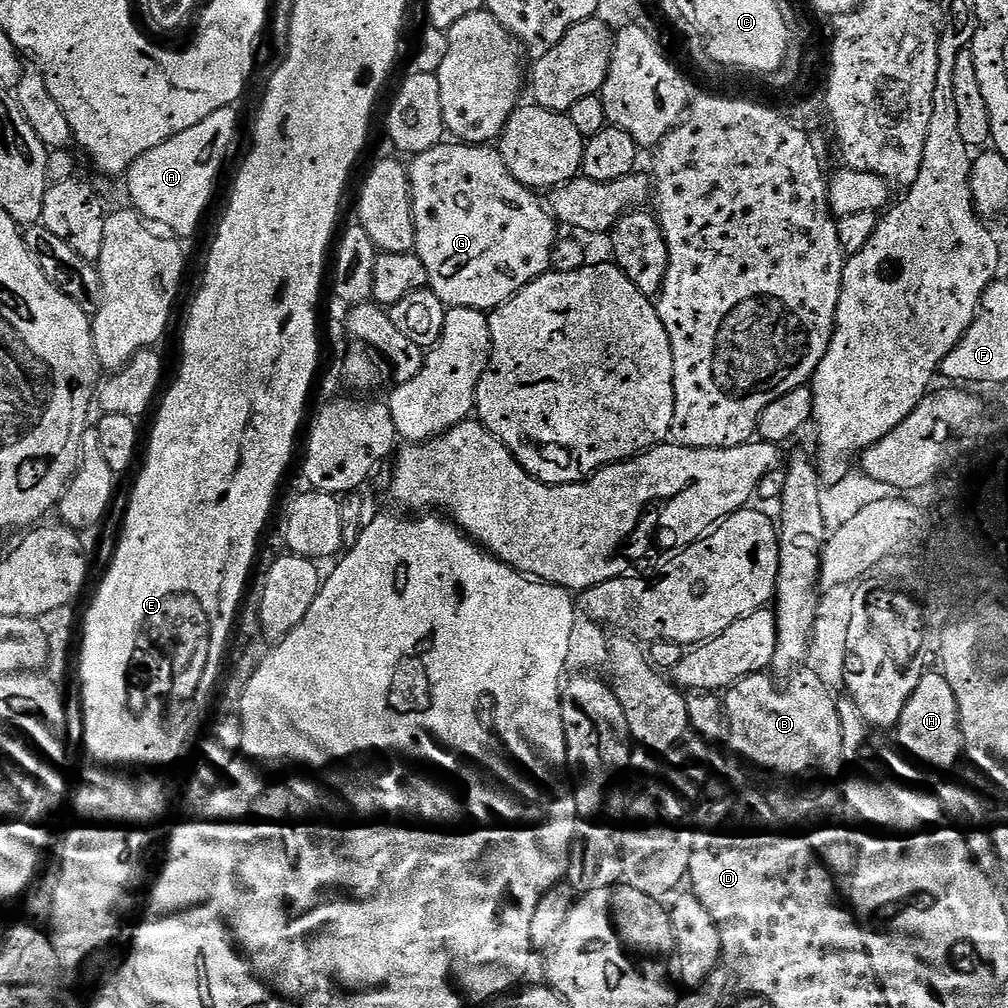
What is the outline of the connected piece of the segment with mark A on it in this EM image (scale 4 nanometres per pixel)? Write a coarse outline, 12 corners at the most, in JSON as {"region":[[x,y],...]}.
{"region":[[235,107],[146,150],[131,207],[194,235],[236,136]]}

